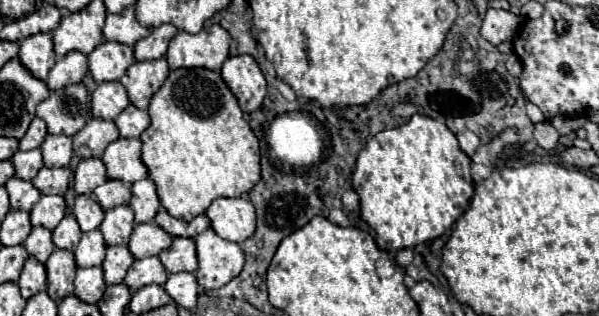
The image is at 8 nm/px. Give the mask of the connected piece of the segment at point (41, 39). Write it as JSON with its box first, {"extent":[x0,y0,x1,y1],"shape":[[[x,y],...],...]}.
{"extent":[19,33,55,79],"shape":[[[37,33],[31,37],[25,37],[21,41],[19,49],[19,61],[35,73],[39,79],[47,79],[51,67],[55,65],[55,49],[53,49],[53,39],[51,33]]]}

